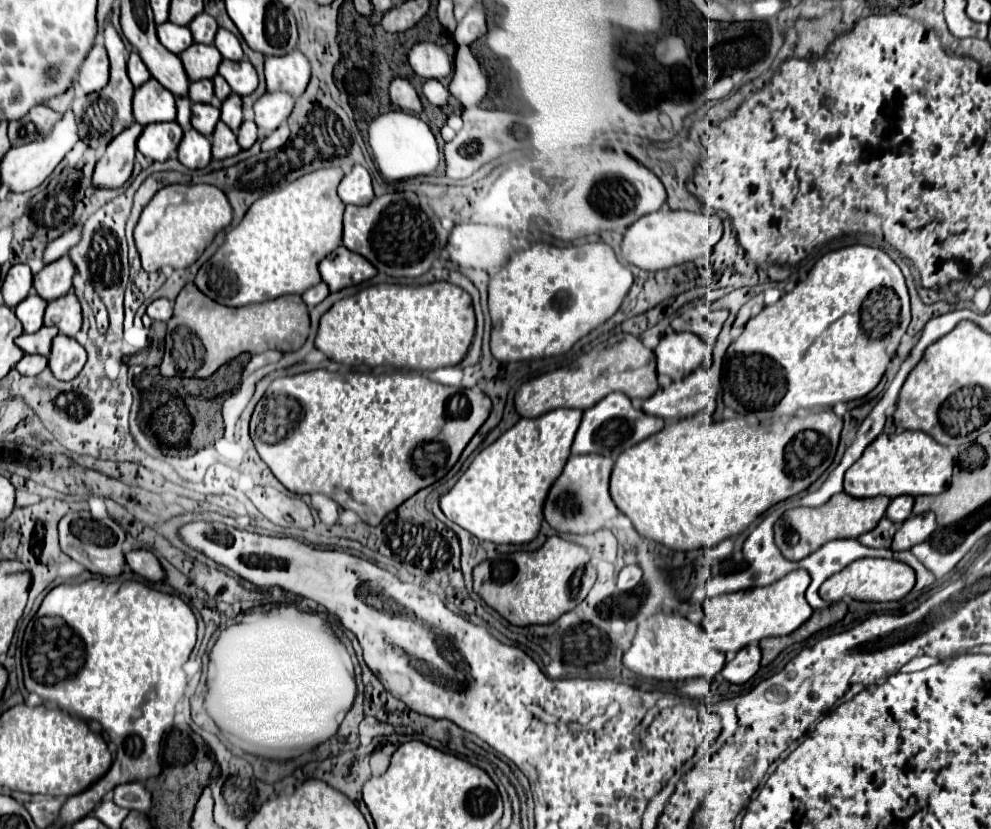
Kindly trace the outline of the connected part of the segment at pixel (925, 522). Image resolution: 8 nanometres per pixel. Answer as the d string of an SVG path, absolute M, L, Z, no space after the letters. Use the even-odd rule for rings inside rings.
M922 513L922 515L908 517L908 521L904 521L894 535L892 551L912 549L916 543L926 541L934 529L936 529L934 513Z

